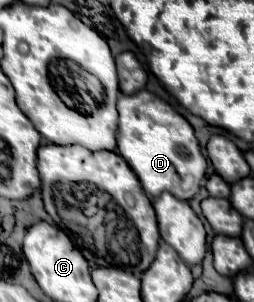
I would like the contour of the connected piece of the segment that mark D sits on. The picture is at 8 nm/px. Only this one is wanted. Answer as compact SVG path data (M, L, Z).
M140 90L136 94L120 94L118 100L118 154L136 172L144 192L150 198L172 192L180 200L190 200L206 174L206 158L200 152L194 128L160 96Z

